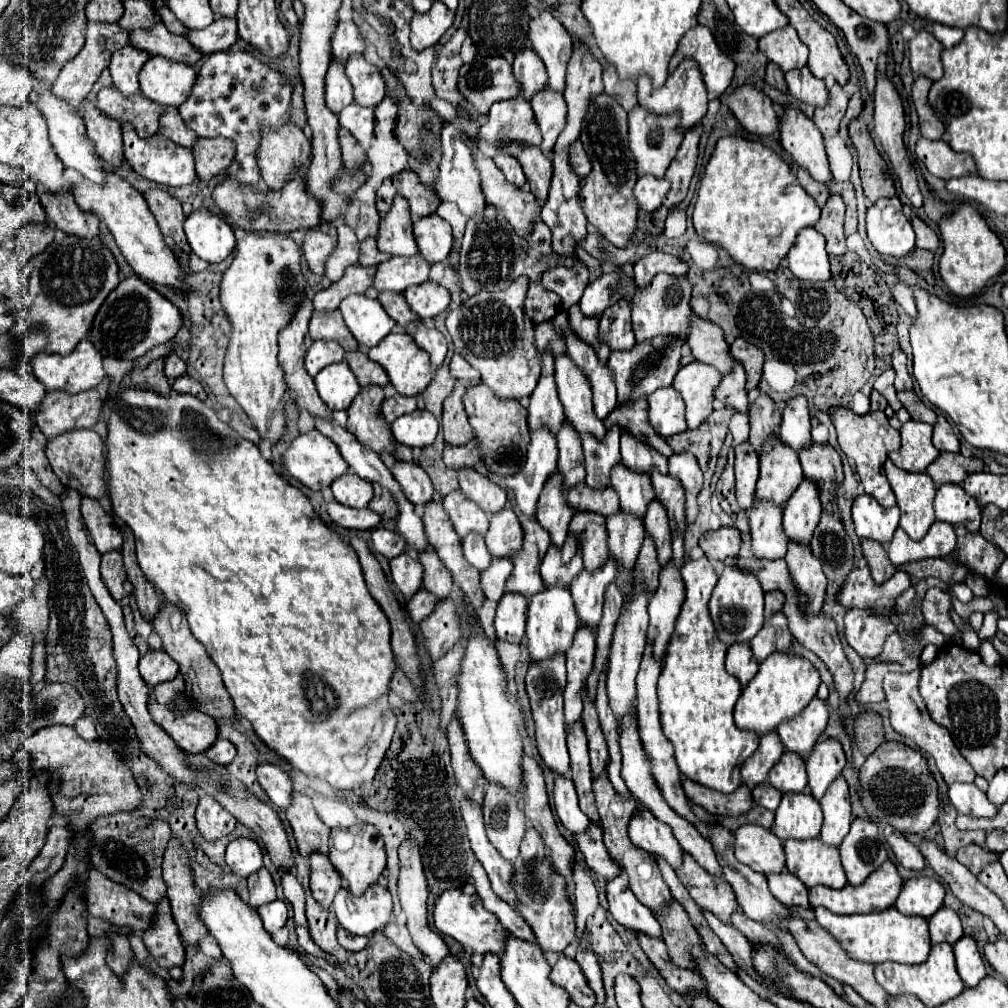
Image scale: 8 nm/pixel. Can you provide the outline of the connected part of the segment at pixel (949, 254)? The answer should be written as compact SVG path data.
M961 205L951 217L945 217L939 223L943 239L943 255L939 261L939 275L947 289L955 297L971 297L979 293L985 283L1003 271L1005 267L1005 249L999 243L997 235L987 227L985 219L971 207Z

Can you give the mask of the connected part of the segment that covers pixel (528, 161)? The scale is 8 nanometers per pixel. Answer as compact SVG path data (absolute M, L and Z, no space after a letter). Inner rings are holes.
M507 145L503 149L505 153L513 155L519 159L523 165L523 173L529 181L531 193L537 197L537 203L543 205L549 195L549 185L551 185L551 159L541 153L539 147L523 147L523 145Z

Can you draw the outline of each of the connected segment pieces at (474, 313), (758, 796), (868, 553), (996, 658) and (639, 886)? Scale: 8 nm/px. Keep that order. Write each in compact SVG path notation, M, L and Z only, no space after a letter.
M519 277L507 291L469 297L463 305L453 309L445 321L455 351L481 373L481 381L491 387L499 399L529 397L539 383L541 357L533 347L533 321L523 311L525 291L527 277Z
M757 785L751 793L753 793L753 801L769 811L775 811L781 803L781 793L771 785Z
M861 539L861 547L863 547L863 557L867 559L871 575L877 583L887 581L897 571L897 567L891 565L887 551L881 543L877 543L873 539Z
M983 641L977 653L979 653L979 657L983 659L983 663L987 663L987 665L997 665L997 663L1003 663L1001 653L999 653L999 651L995 651L995 647L993 647L989 641Z
M601 775L599 779L593 779L593 793L595 793L597 809L599 809L599 815L601 815L601 823L603 823L603 841L605 841L605 847L607 847L611 859L627 873L631 891L653 913L657 913L661 909L667 909L669 903L673 901L673 897L671 897L671 891L667 889L667 885L665 885L665 881L663 881L663 877L659 873L659 867L655 865L655 861L645 851L633 847L631 841L629 841L627 827L629 827L629 821L633 817L633 809L635 809L635 803L637 803L635 797L631 797L631 799L619 797L613 791L607 775Z

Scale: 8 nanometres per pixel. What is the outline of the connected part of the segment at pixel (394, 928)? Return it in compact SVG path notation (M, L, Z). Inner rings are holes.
M389 923L389 925L383 929L383 935L385 935L389 941L393 941L403 953L407 953L407 955L411 955L411 957L423 957L423 955L417 951L417 947L413 945L413 941L411 941L409 931L407 931L405 925Z

